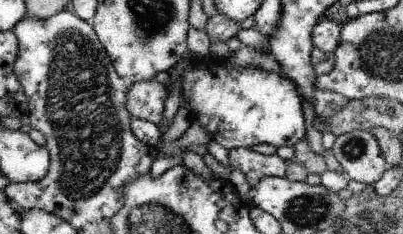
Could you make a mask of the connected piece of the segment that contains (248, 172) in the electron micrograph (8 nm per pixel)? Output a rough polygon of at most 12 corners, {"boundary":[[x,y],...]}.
{"boundary":[[234,148],[230,167],[246,177],[251,188],[262,177],[284,177],[288,162],[277,154]]}

